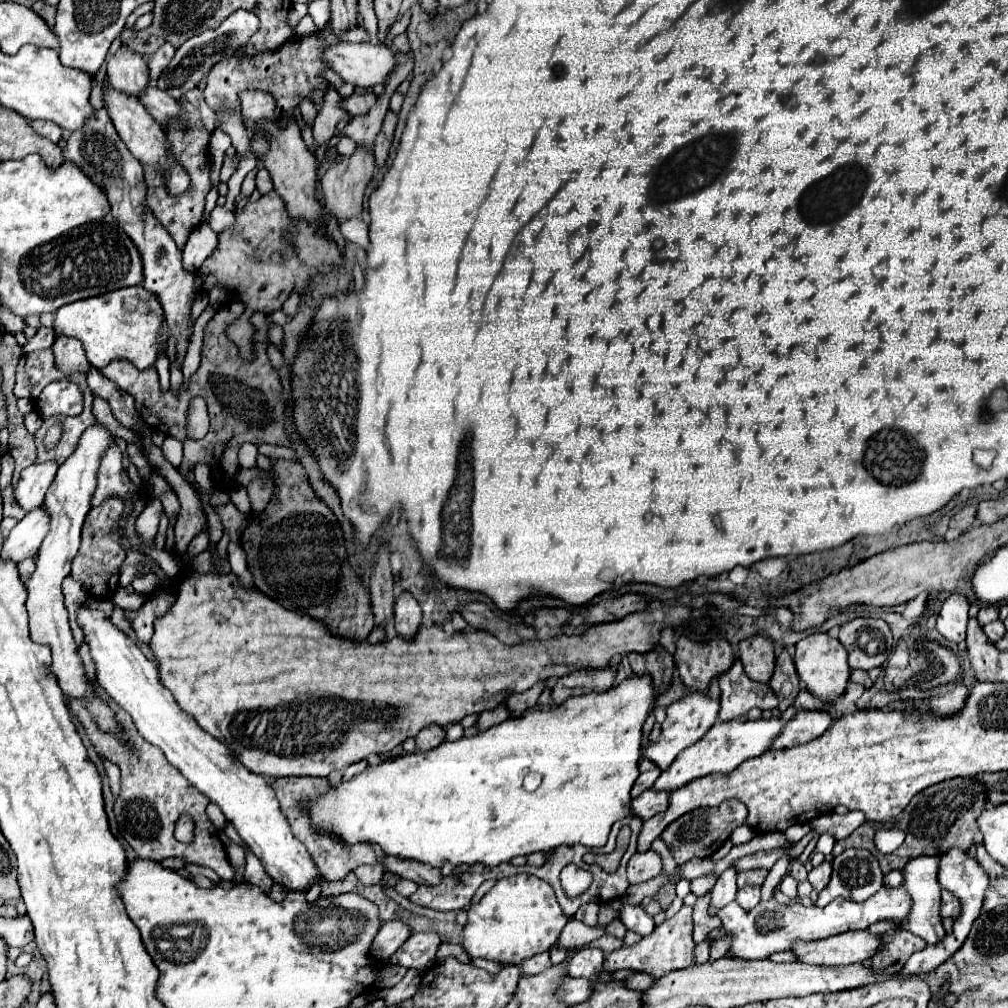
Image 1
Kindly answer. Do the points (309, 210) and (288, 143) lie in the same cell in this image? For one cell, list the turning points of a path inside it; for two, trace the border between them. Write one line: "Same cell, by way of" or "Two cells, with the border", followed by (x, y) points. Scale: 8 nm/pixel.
Same cell, by way of (304, 204)

